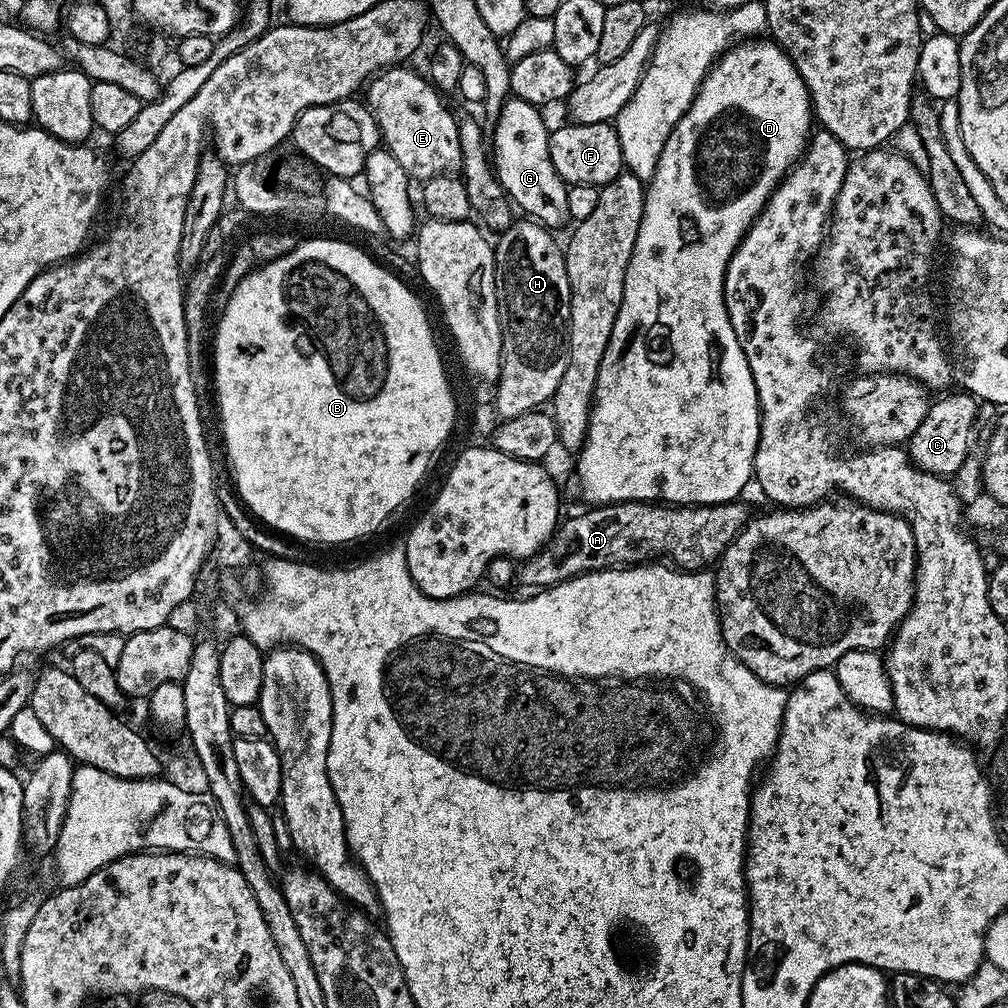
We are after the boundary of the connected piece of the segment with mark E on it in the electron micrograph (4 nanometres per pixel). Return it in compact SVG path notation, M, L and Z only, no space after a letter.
M393 66L376 73L367 85L366 103L371 108L374 118L380 127L380 138L383 147L387 148L408 172L409 177L423 182L435 176L447 176L455 173L462 162L462 146L458 146L458 120L450 109L444 105L445 97L423 75L411 72L408 66Z

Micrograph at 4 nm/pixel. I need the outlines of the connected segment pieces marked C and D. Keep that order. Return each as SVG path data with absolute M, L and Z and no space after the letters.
M963 390L955 391L942 400L933 399L929 403L926 418L922 418L922 426L914 430L906 445L906 451L916 467L945 478L955 477L962 462L966 461L970 426L975 422L978 405L975 396Z
M752 38L747 42L737 43L728 49L706 74L706 78L700 84L698 94L694 98L694 102L690 106L690 110L686 110L686 114L678 122L678 126L674 126L674 130L670 134L670 138L666 142L666 146L662 150L662 154L658 160L656 173L652 175L651 180L647 181L646 191L644 193L644 213L642 214L642 226L638 226L638 242L632 251L630 258L630 266L626 270L626 286L622 294L622 306L618 310L618 318L614 318L614 330L610 330L610 342L606 346L606 354L602 354L602 366L598 366L598 382L596 389L592 395L592 410L590 412L590 422L588 423L588 439L584 441L583 448L580 449L576 460L576 484L580 487L580 496L585 500L588 506L603 506L606 504L625 504L628 500L638 500L641 502L663 502L668 506L703 506L706 504L731 504L737 499L736 496L744 487L747 486L748 480L753 479L754 458L756 457L756 447L760 441L760 399L756 393L754 386L754 378L750 374L750 366L746 362L746 354L744 353L744 345L741 337L736 337L736 328L732 325L732 316L728 313L730 308L729 301L724 298L724 275L728 269L730 258L734 254L734 250L740 245L741 238L748 233L748 228L760 217L760 212L768 204L768 200L776 191L777 184L788 174L789 168L796 163L804 154L804 149L810 139L810 133L814 128L814 113L812 111L812 100L808 96L806 86L802 82L802 78L798 74L798 70L794 66L794 62L784 52L783 48L777 46L768 38Z

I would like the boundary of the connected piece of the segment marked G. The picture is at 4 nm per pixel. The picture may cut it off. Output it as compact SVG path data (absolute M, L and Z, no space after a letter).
M509 98L490 132L490 156L500 185L513 205L519 211L521 208L525 217L543 224L549 230L557 230L570 220L566 206L569 185L564 183L558 170L554 170L554 162L550 162L550 128L544 125L540 112L541 109L535 104Z

